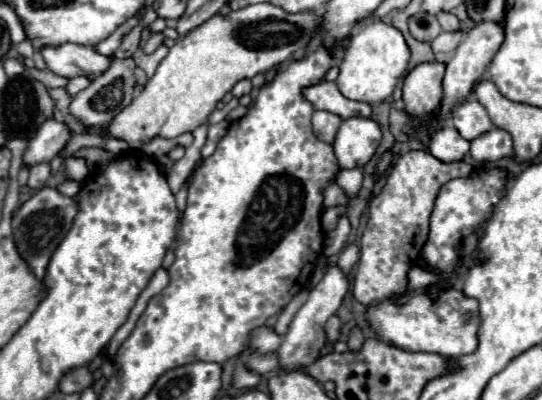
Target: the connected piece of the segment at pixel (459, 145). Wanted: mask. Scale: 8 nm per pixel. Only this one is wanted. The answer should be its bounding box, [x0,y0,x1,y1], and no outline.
[428,124,470,162]

